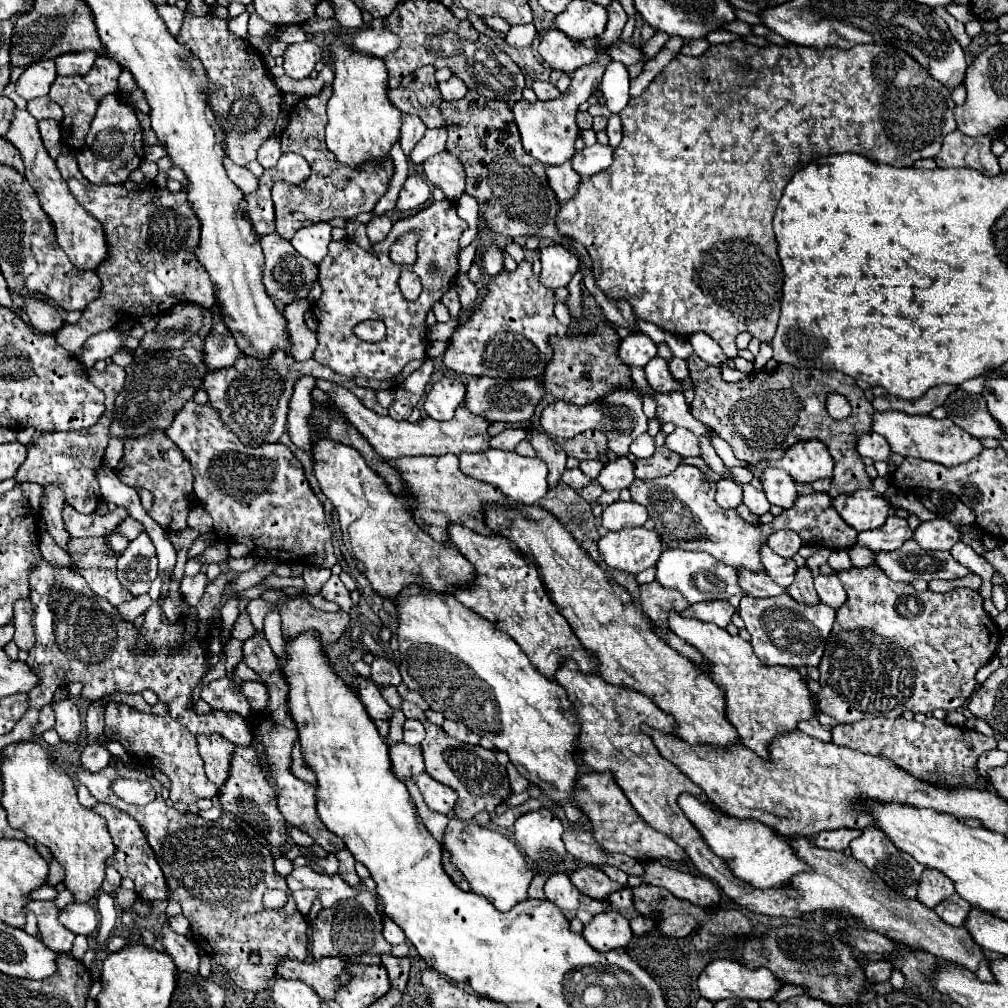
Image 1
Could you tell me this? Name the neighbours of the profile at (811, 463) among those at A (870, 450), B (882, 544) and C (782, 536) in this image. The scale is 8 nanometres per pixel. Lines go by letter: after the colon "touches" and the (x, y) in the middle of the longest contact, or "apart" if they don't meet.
A: apart
B: apart
C: apart

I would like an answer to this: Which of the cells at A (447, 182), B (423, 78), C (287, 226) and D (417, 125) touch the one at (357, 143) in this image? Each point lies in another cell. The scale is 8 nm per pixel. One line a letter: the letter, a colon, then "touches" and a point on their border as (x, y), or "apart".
A: apart
B: touches (392, 103)
C: touches (332, 151)
D: touches (400, 126)

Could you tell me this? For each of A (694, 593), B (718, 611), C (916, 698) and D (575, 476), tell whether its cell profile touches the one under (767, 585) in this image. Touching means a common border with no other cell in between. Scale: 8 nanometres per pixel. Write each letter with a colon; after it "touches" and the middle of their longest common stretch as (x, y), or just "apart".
A: touches (737, 582)
B: apart
C: apart
D: apart

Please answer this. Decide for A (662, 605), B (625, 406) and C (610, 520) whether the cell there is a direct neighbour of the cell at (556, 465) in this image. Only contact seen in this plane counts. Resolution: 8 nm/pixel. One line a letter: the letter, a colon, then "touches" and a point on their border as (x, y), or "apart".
A: apart
B: touches (549, 435)
C: apart

